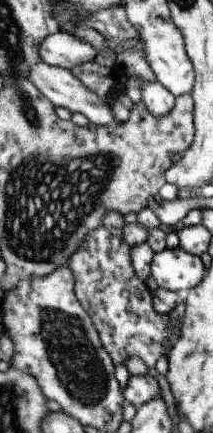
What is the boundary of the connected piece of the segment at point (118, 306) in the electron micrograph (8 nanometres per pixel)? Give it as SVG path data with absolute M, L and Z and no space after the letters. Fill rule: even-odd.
M119 210L106 213L103 225L92 230L85 243L71 258L69 266L75 270L76 290L80 302L95 319L95 325L101 332L103 345L115 360L115 364L124 364L131 356L144 358L150 367L156 368L160 358L169 353L182 333L183 318L179 318L177 327L172 327L172 316L160 314L156 310L154 291L137 273L133 259L133 245L125 239L126 216Z

